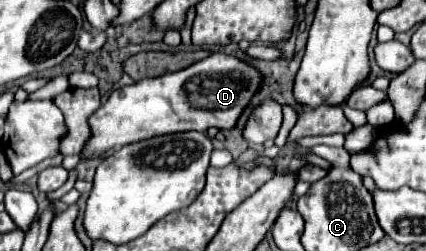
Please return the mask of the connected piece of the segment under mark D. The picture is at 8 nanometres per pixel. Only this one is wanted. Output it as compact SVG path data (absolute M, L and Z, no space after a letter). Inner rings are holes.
M213 53L195 65L155 79L143 79L113 91L105 105L91 115L91 139L81 151L83 159L93 159L109 149L179 131L207 131L209 127L233 129L251 99L261 91L263 75L245 59Z

